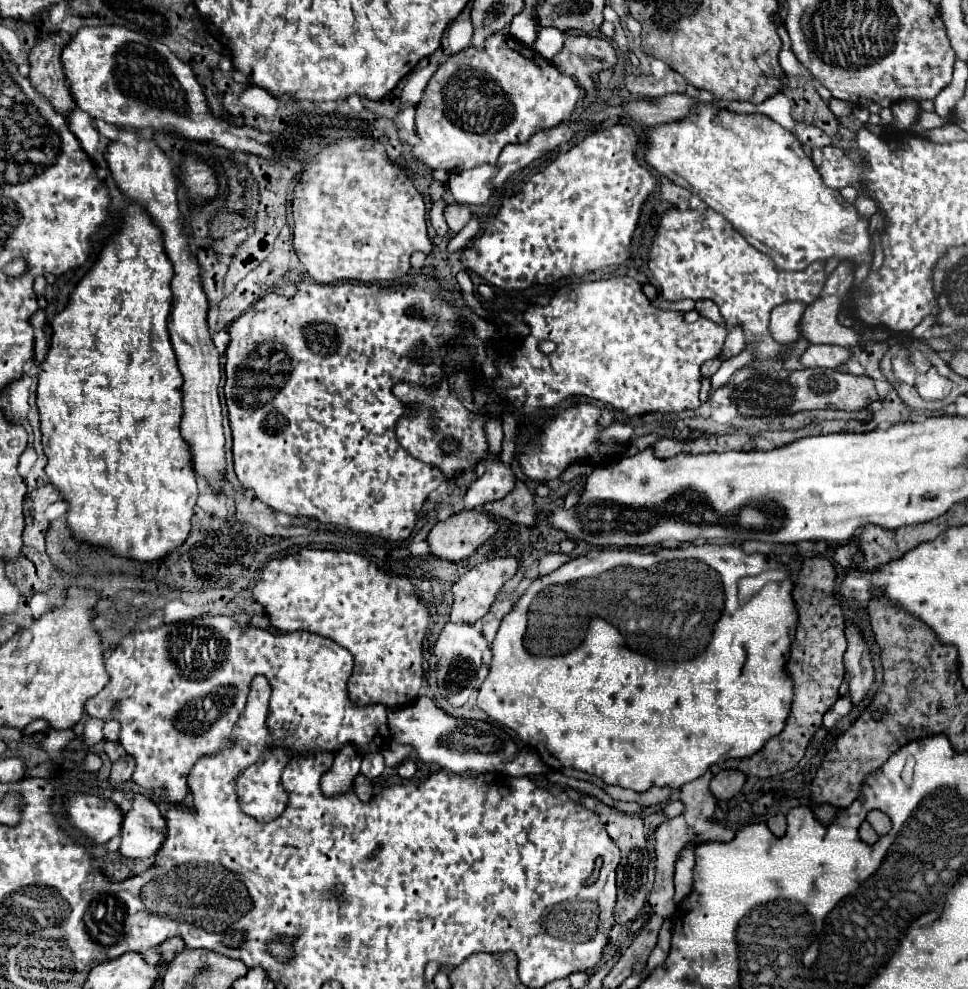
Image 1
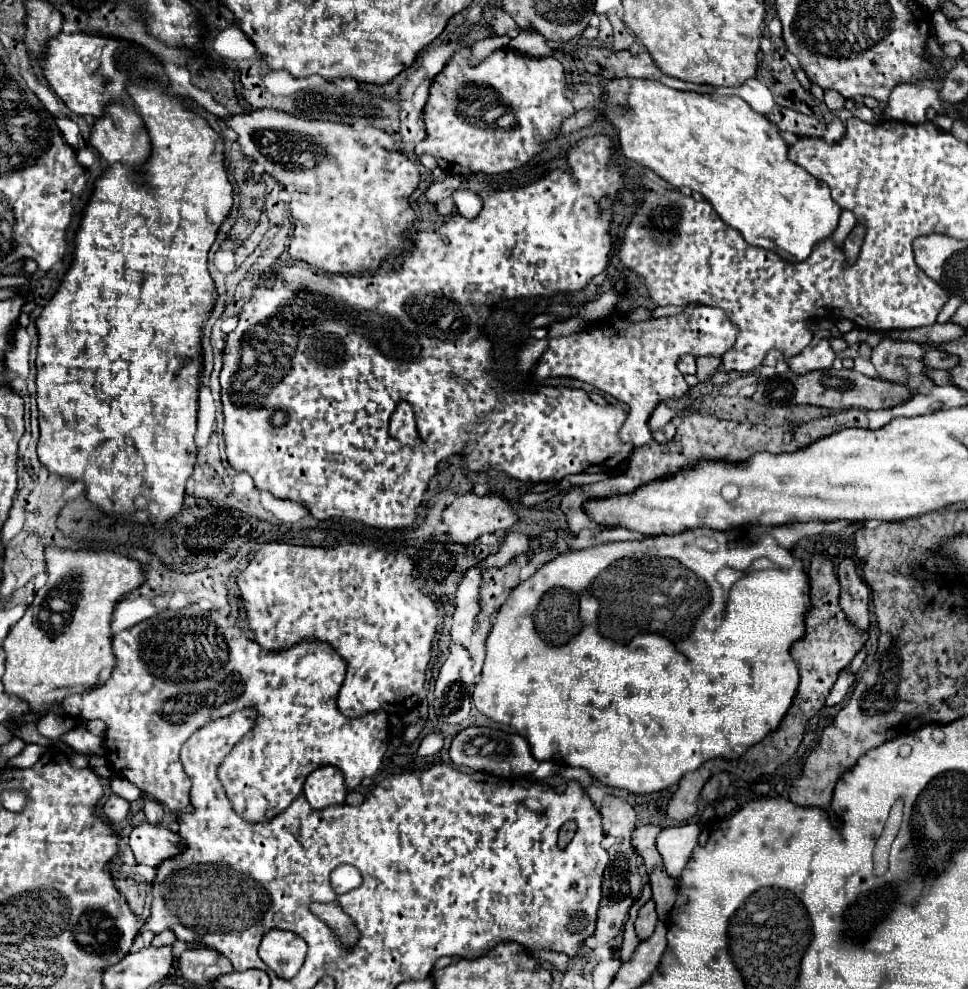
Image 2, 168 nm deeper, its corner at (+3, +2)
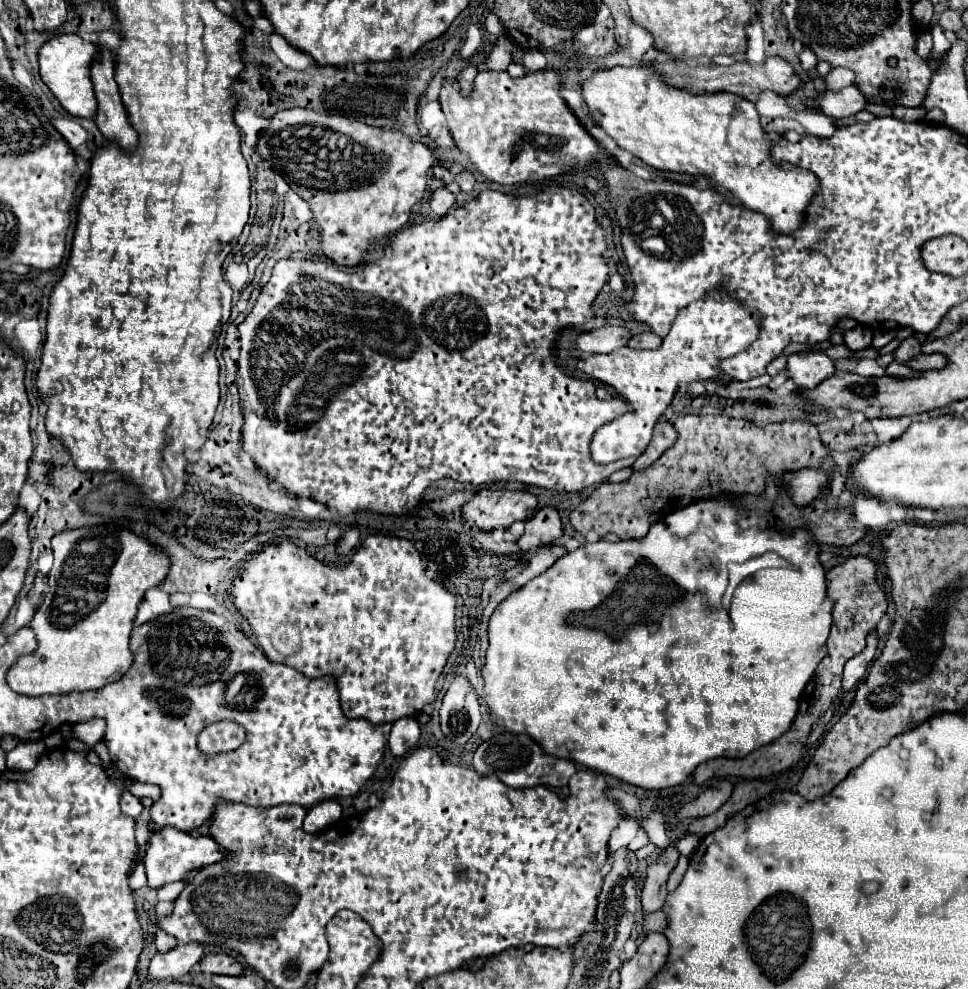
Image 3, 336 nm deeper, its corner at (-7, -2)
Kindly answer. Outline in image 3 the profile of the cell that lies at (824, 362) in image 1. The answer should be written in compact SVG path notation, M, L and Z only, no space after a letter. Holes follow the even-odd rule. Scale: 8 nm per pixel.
M797 352L787 358L787 372L799 388L811 390L835 374L835 364L825 352Z

